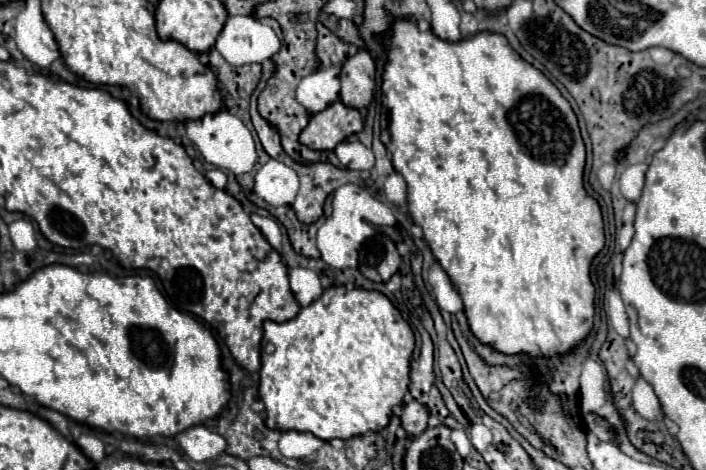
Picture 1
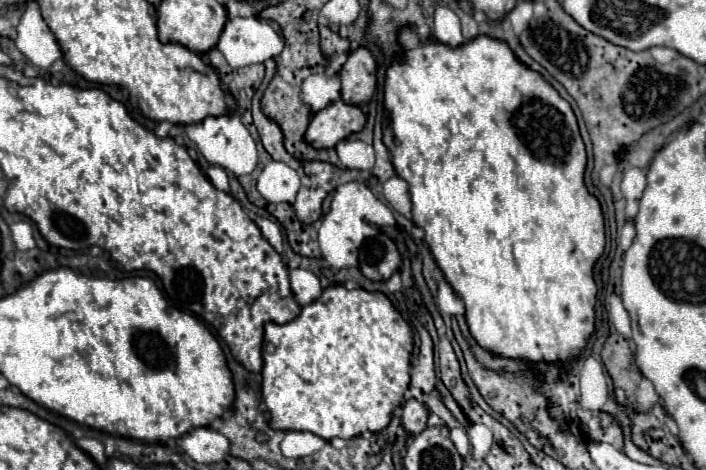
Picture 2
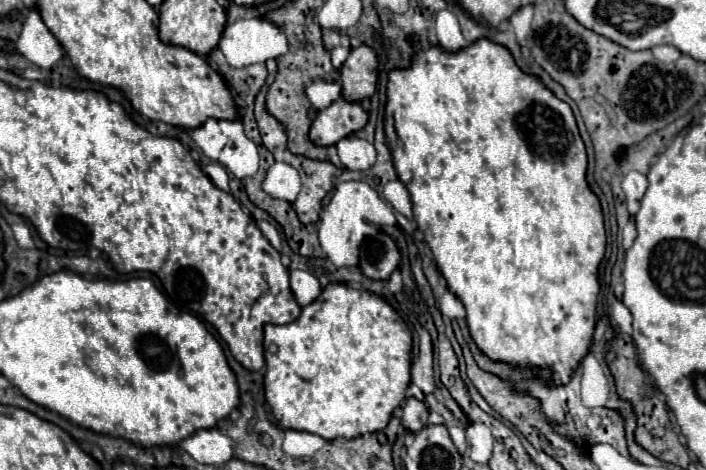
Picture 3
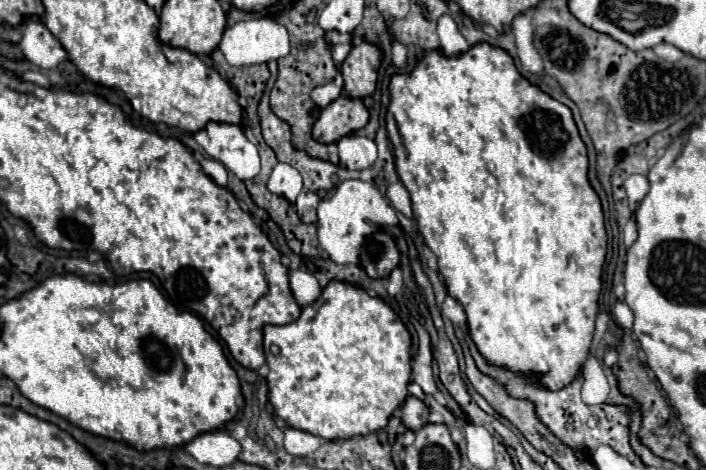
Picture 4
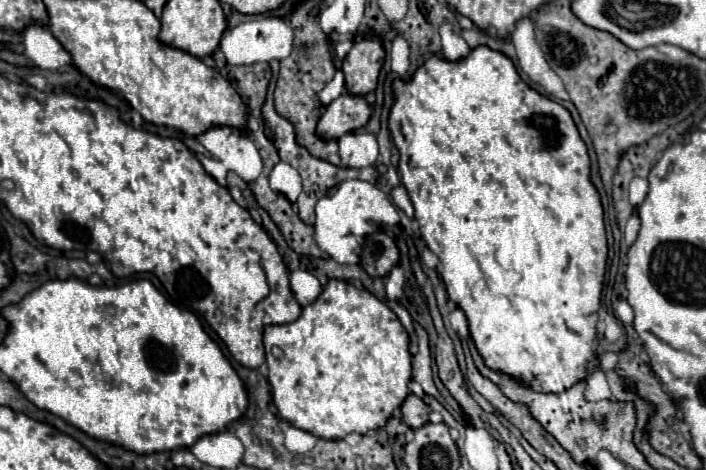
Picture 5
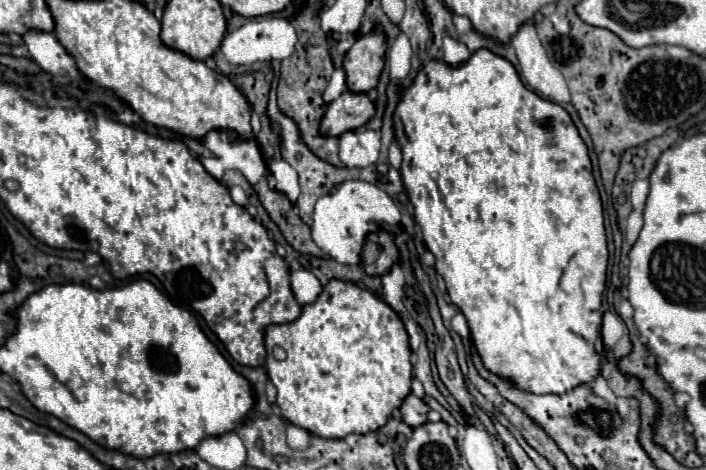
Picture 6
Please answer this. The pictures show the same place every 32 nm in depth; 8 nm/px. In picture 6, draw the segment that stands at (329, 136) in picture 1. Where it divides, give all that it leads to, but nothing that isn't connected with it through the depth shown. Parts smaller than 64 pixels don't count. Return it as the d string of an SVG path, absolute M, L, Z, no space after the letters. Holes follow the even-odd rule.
M346 90L328 104L324 120L320 124L320 132L324 132L324 136L340 136L348 130L364 126L374 116L374 112L376 106L368 98L368 94L356 94Z

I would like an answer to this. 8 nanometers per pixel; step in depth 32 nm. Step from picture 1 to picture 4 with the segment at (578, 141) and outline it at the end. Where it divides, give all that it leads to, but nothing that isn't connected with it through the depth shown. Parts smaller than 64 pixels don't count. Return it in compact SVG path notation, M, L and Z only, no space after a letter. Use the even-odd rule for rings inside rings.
M476 44L458 58L448 58L440 52L428 52L412 74L392 76L390 96L392 100L386 116L388 136L396 156L396 172L400 176L400 182L410 192L418 230L424 236L428 248L438 256L438 272L446 282L448 294L454 300L462 302L462 308L468 316L468 330L478 352L488 360L488 364L506 368L510 372L538 372L542 388L566 388L582 374L580 366L590 356L594 322L598 314L598 298L602 290L602 268L606 260L606 228L602 204L588 180L588 154L570 108L526 82L516 70L514 60L502 48L494 48L490 44Z

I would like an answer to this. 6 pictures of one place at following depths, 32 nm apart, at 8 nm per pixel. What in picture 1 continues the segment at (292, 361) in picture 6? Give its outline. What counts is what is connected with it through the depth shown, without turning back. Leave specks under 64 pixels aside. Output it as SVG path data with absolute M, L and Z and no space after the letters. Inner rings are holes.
M330 286L328 290L324 290L324 294L320 296L320 300L312 302L310 306L302 308L298 312L296 318L284 322L284 324L276 324L272 320L268 320L263 325L263 338L261 342L261 368L260 368L260 398L266 406L266 424L272 430L300 430L300 432L312 432L314 436L322 438L322 440L332 440L332 438L340 438L340 440L348 440L352 436L362 436L366 432L380 432L382 428L388 426L390 416L392 416L392 408L402 404L402 398L408 390L408 382L410 382L410 358L412 358L412 350L414 350L414 332L408 326L408 322L400 316L400 312L392 306L392 302L380 294L380 292L368 292L362 288L354 288L354 290L346 290L344 286ZM266 344L274 344L274 352L267 354L264 352Z

